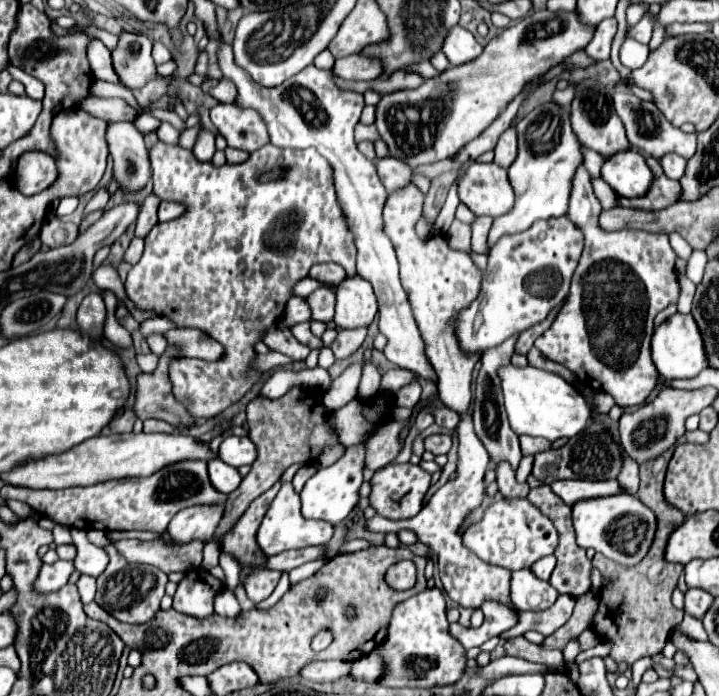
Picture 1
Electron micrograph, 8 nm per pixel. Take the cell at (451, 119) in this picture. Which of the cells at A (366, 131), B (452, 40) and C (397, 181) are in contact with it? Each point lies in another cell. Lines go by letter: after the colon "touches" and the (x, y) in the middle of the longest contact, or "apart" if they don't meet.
A: touches (377, 130)
B: touches (468, 59)
C: touches (402, 161)

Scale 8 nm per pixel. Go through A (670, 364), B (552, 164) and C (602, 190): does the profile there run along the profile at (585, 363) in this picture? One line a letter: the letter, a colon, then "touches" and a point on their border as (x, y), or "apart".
A: touches (650, 352)
B: touches (570, 188)
C: touches (595, 194)

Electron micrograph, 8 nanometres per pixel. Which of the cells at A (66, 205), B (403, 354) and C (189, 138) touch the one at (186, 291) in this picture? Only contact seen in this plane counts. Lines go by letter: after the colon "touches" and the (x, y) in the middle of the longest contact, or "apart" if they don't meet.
A: apart
B: touches (334, 193)
C: touches (183, 148)

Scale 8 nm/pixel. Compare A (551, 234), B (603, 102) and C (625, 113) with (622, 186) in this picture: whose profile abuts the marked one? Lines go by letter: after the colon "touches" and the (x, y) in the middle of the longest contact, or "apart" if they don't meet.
A: apart
B: touches (617, 151)
C: touches (636, 149)

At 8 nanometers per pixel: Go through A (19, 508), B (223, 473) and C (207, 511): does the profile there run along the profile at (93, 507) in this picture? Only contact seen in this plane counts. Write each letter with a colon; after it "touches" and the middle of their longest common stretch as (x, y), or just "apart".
A: touches (23, 502)
B: touches (211, 483)
C: touches (190, 506)

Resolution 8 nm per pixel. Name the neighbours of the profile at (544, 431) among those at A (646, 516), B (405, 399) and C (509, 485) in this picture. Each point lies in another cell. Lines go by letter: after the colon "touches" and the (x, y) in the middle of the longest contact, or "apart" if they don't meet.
A: apart
B: apart
C: apart

